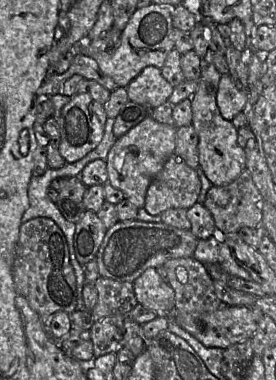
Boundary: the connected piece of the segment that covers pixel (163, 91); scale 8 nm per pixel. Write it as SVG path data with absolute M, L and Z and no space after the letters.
M155 66L144 68L126 87L130 101L154 109L169 100L174 87Z

